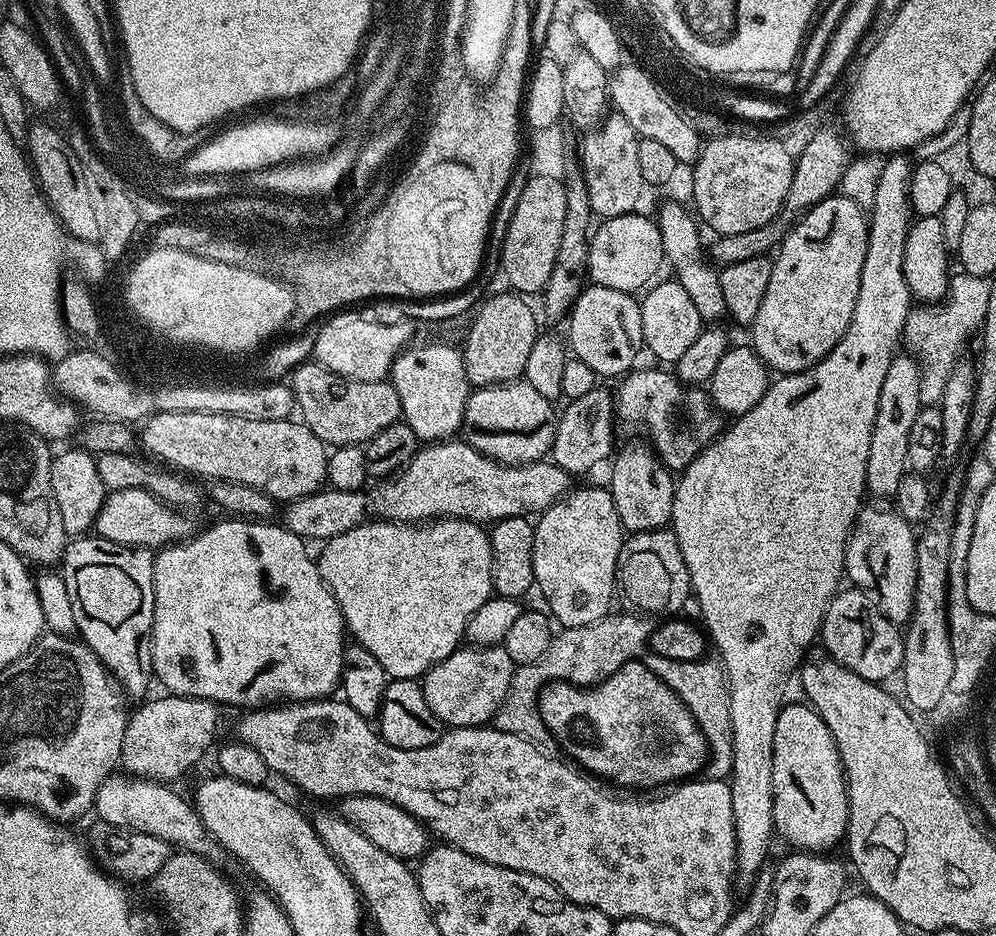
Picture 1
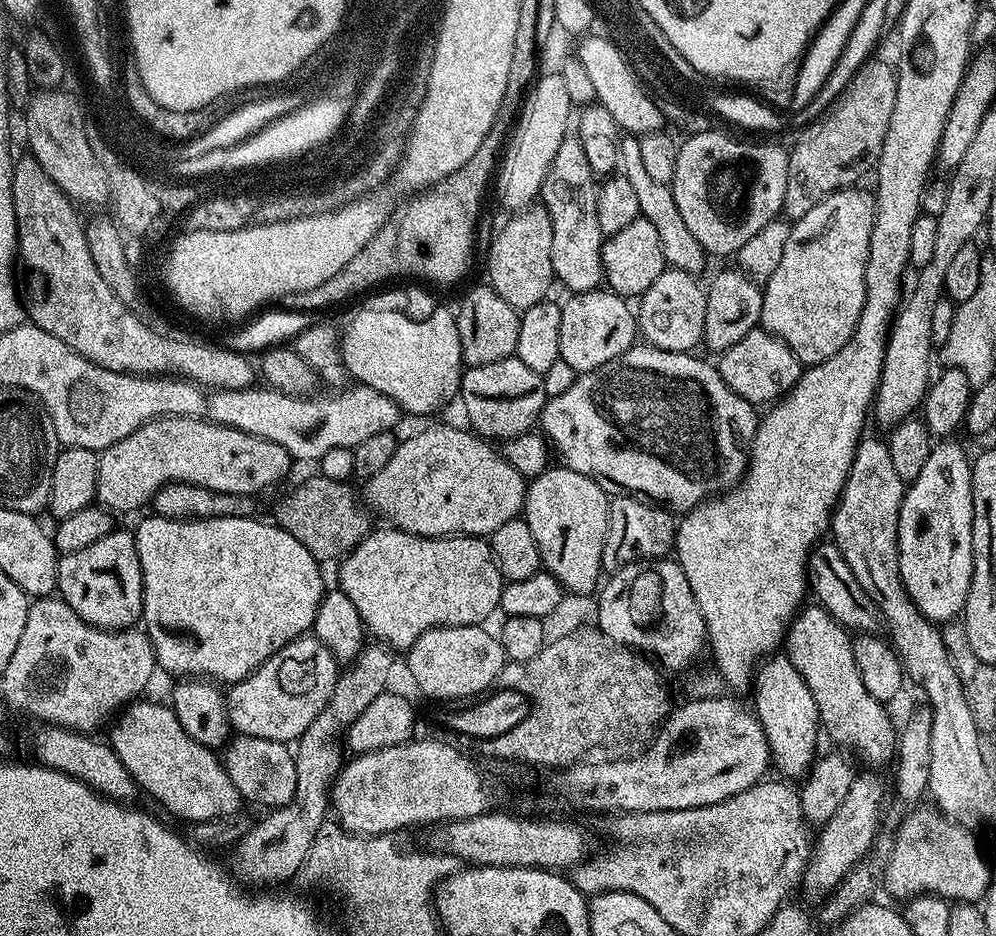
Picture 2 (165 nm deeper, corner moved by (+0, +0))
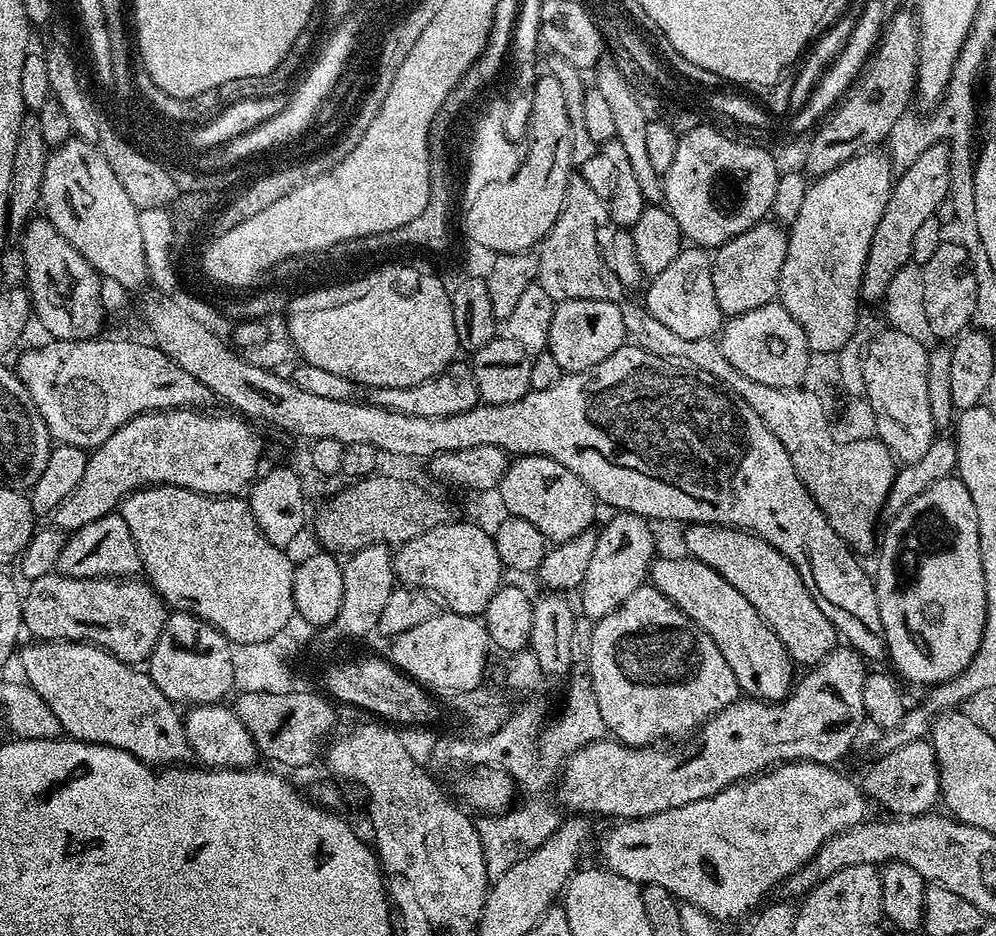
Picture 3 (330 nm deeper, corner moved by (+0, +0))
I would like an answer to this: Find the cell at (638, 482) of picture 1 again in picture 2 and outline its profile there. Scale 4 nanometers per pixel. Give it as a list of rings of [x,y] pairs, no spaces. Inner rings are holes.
[[[612,496],[608,502],[608,521],[606,522],[606,546],[602,546],[602,569],[611,574],[620,571],[636,560],[658,560],[667,557],[676,547],[678,520],[668,509],[658,504],[650,504],[639,496]]]

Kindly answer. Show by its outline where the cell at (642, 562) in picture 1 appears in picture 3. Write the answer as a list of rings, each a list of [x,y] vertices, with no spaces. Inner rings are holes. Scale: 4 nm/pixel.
[[[651,586],[634,590],[634,594],[630,594],[618,610],[614,610],[614,614],[606,614],[606,618],[595,621],[586,644],[586,663],[593,679],[598,708],[609,733],[621,744],[652,746],[657,742],[683,741],[711,716],[742,696],[730,665],[726,663],[726,658],[722,658],[722,650],[718,650],[711,638],[694,621],[686,618],[686,614],[678,610],[666,594]]]

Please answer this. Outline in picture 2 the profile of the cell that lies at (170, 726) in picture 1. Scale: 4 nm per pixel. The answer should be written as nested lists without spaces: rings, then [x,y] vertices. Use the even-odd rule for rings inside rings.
[[[305,634],[288,644],[277,648],[276,652],[266,662],[262,662],[250,675],[231,685],[226,692],[226,705],[228,708],[228,723],[241,736],[266,738],[270,742],[288,744],[299,741],[302,734],[318,718],[318,714],[326,706],[330,694],[334,690],[334,682],[338,675],[338,665],[330,650],[322,646],[322,642],[315,635]]]

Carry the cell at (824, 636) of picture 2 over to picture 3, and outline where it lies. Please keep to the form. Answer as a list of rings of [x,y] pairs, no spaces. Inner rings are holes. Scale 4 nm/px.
[[[689,524],[683,531],[684,548],[688,551],[685,553],[722,574],[762,614],[797,665],[816,665],[837,647],[837,630],[830,618],[818,610],[818,602],[814,602],[802,582],[802,574],[770,542],[745,529],[726,528],[722,524]]]

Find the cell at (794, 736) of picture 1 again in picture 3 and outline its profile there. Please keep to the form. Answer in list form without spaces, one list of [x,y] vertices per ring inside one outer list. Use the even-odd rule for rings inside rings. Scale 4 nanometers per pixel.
[[[683,558],[684,560],[653,560],[650,569],[651,587],[658,589],[678,610],[686,614],[701,628],[705,634],[722,650],[722,658],[730,665],[730,671],[738,682],[741,693],[753,700],[779,702],[784,700],[794,687],[792,668],[794,661],[788,655],[786,646],[774,634],[774,630],[746,602],[722,574],[718,574],[710,566],[706,566],[700,560]]]

